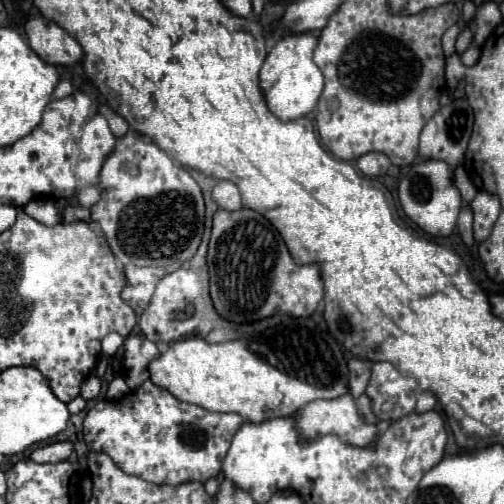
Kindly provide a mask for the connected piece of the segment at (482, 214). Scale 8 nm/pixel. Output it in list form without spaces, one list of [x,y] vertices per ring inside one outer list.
[[[477,192],[477,196],[471,202],[471,208],[473,208],[473,216],[475,216],[475,222],[473,222],[475,240],[481,242],[491,234],[491,228],[493,228],[495,220],[499,218],[501,204],[499,204],[499,198],[495,194]]]

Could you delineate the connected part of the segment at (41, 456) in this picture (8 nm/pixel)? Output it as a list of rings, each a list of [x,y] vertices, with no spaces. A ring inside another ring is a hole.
[[[51,442],[51,444],[45,444],[45,446],[39,446],[37,450],[31,452],[31,460],[33,462],[61,462],[61,460],[67,460],[69,454],[71,454],[71,442]]]

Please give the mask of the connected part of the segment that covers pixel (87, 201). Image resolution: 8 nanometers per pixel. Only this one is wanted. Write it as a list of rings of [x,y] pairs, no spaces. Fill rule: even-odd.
[[[85,186],[77,192],[79,204],[81,206],[93,206],[101,198],[101,188],[99,186]]]

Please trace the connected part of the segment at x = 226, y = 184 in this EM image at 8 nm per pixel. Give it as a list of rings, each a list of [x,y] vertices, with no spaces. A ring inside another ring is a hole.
[[[219,180],[213,188],[213,200],[223,210],[239,210],[241,208],[241,194],[239,188],[229,180]]]

